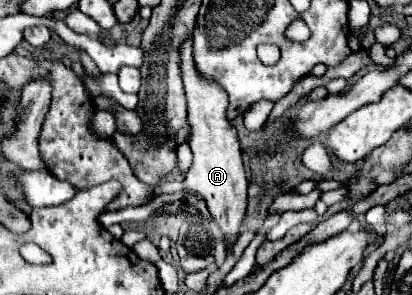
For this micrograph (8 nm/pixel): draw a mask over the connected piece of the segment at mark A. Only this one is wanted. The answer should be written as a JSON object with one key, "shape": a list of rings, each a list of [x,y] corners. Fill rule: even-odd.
{"shape":[[[192,38],[184,40],[182,44],[182,80],[186,88],[186,100],[188,100],[188,122],[192,128],[190,148],[194,154],[192,168],[188,176],[182,182],[180,190],[196,190],[206,200],[206,206],[216,220],[226,248],[232,248],[240,236],[240,224],[246,214],[248,204],[248,178],[242,162],[242,152],[236,136],[236,128],[226,118],[228,108],[228,96],[226,92],[212,80],[206,80],[196,72],[196,66],[192,64]]]}

